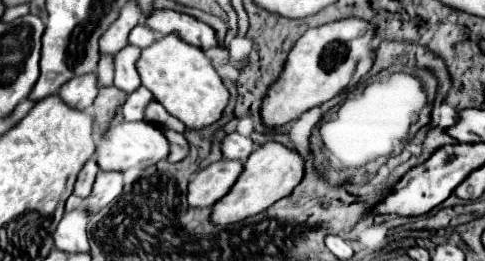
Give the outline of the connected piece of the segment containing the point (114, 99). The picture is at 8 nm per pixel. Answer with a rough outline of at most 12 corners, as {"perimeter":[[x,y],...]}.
{"perimeter":[[117,87],[99,89],[95,121],[109,123],[127,93]]}

